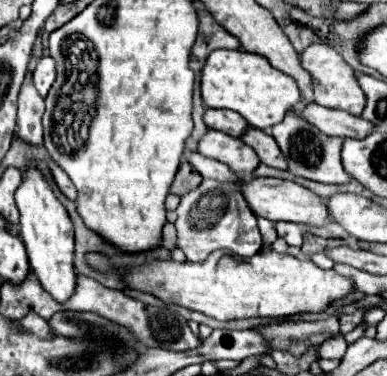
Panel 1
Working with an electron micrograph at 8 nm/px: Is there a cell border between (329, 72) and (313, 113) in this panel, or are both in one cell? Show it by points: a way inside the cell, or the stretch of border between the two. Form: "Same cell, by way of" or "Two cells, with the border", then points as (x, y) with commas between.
Two cells, with the border (314, 101), (317, 104), (320, 104), (321, 106), (326, 106), (327, 108), (337, 110), (344, 110), (349, 114), (354, 114), (355, 116), (361, 117)

